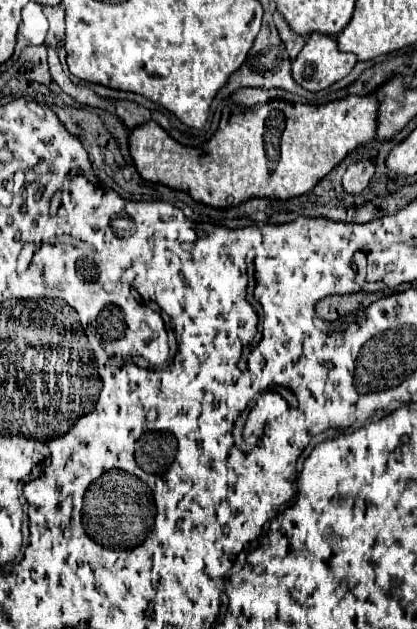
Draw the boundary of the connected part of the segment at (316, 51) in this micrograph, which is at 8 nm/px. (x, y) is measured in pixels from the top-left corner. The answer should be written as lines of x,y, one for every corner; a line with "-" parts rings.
313,33
293,61
293,79
307,91
323,91
347,77
355,63
357,57
339,51
333,37

